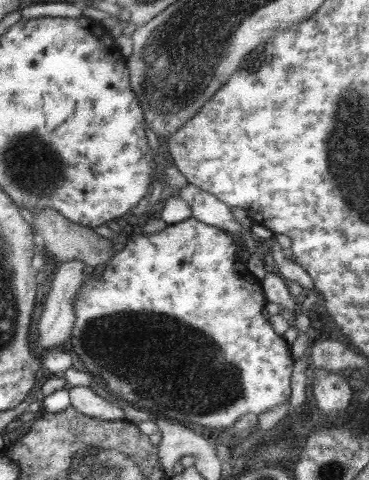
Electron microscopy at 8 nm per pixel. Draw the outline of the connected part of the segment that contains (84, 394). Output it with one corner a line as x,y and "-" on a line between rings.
83,386
71,387
68,390
68,397
71,407
78,413
103,421
123,421
123,409
116,403
111,403
103,397
99,397
90,388

